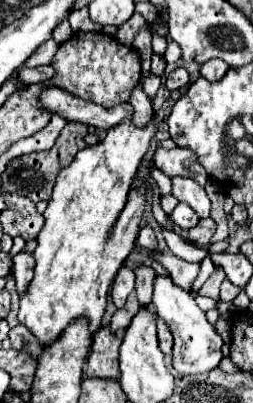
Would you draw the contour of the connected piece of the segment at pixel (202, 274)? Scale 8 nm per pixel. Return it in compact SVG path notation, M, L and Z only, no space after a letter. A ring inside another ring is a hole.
M207 257L207 261L201 261L201 269L199 269L199 275L195 277L195 281L193 281L193 287L191 287L191 291L193 293L197 293L199 289L201 289L201 285L207 281L207 277L213 273L213 261Z

